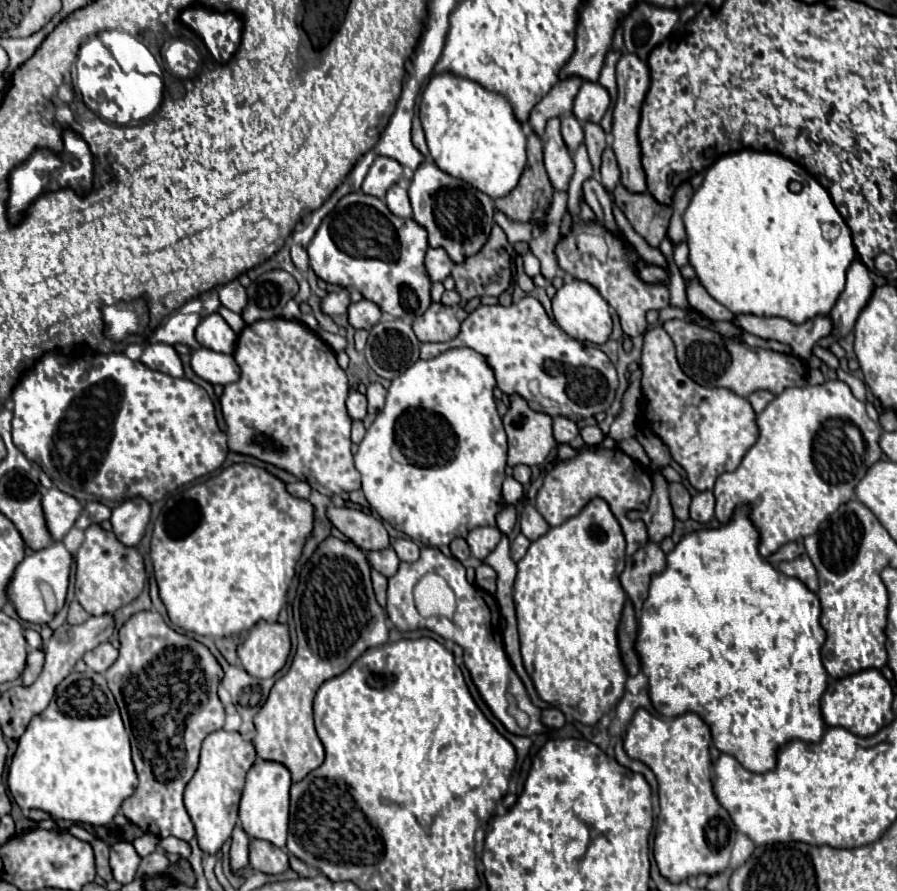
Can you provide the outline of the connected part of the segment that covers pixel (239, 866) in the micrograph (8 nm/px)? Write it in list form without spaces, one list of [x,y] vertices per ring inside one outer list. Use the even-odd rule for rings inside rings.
[[[237,825],[233,829],[233,843],[231,843],[231,867],[233,867],[233,871],[237,871],[237,873],[245,871],[245,867],[249,865],[247,855],[249,855],[249,839],[247,839],[247,833]]]

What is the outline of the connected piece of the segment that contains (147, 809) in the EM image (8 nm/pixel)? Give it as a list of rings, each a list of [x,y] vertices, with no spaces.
[[[157,611],[135,613],[119,629],[119,641],[119,659],[107,669],[105,677],[121,709],[125,729],[129,731],[133,763],[139,775],[139,785],[135,793],[123,801],[121,811],[133,825],[141,827],[145,833],[153,833],[159,839],[173,835],[177,839],[191,841],[191,837],[195,837],[195,827],[183,805],[183,789],[197,771],[203,739],[209,733],[223,729],[225,711],[217,697],[217,685],[223,679],[223,671],[205,645],[173,631]]]

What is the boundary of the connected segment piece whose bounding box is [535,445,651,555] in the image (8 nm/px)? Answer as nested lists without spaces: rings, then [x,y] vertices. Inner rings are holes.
[[[587,445],[579,447],[575,457],[557,461],[551,471],[545,473],[543,485],[537,491],[537,511],[543,515],[543,519],[555,527],[561,525],[563,521],[575,517],[593,497],[601,497],[607,501],[611,507],[611,513],[621,525],[625,543],[627,543],[627,555],[633,555],[639,547],[645,545],[647,541],[647,527],[643,521],[631,521],[627,519],[629,509],[639,509],[645,511],[649,497],[651,497],[651,477],[649,473],[633,461],[629,455],[625,455],[619,447],[615,449],[605,449],[605,447],[595,447],[589,449]]]

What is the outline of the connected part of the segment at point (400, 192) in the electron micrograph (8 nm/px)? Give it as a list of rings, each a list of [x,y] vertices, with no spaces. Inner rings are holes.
[[[401,185],[389,187],[385,203],[387,203],[387,207],[391,209],[393,215],[403,217],[403,219],[409,219],[409,217],[411,217],[411,203],[409,203],[407,189],[405,189],[405,187],[401,187]]]

